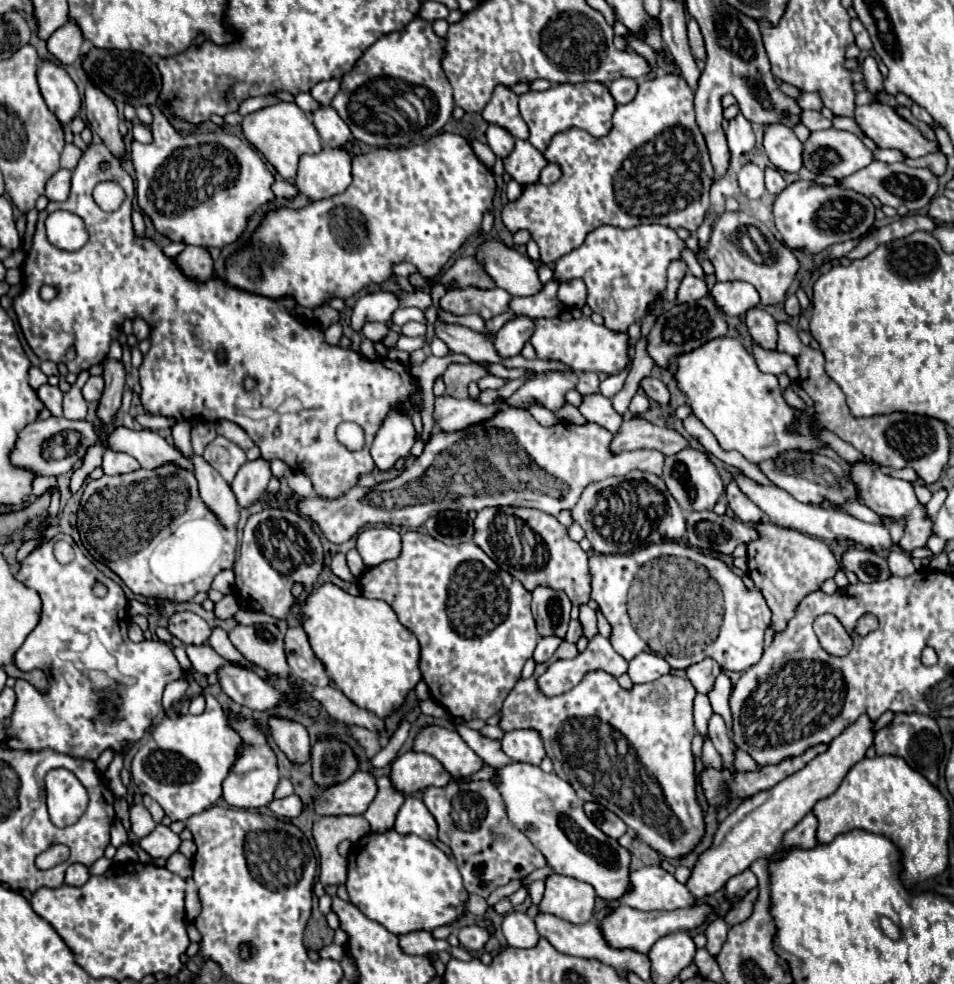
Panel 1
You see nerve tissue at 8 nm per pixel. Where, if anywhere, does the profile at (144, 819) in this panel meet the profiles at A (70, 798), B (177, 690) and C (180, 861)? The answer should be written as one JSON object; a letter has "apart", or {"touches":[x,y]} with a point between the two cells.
{"A":"apart","B":"apart","C":"apart"}

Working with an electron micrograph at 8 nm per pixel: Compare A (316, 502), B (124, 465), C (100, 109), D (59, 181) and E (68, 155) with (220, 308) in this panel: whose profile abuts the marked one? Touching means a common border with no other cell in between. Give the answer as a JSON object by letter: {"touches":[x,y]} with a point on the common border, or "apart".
{"A":{"touches":[337,495]},"B":"apart","C":{"touches":[109,149]},"D":{"touches":[68,192]},"E":{"touches":[77,162]}}

